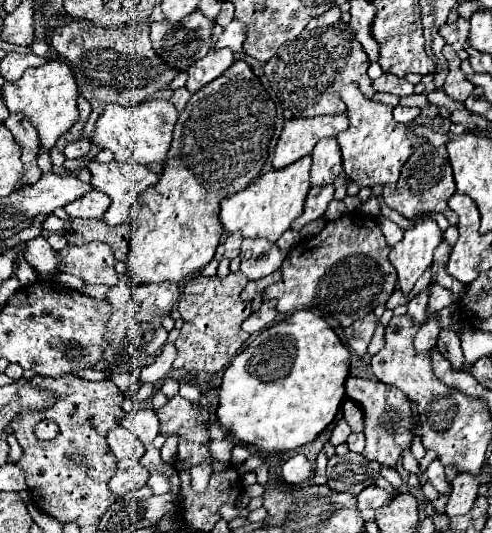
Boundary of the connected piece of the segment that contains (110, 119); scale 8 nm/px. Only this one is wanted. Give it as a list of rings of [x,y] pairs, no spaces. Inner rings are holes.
[[[153,99],[139,103],[135,107],[107,105],[103,109],[103,115],[95,123],[95,133],[91,141],[101,145],[103,149],[113,151],[115,161],[119,163],[149,165],[155,161],[165,161],[173,137],[173,127],[177,123],[177,115],[177,109],[167,99]]]

